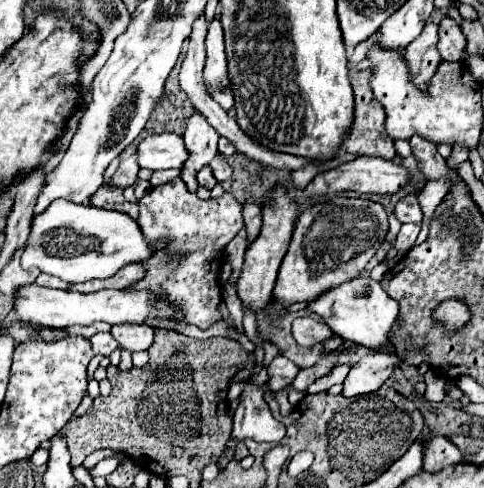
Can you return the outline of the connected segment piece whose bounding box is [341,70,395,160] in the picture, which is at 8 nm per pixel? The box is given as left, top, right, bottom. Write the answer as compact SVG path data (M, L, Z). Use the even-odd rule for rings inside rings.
M371 70L351 72L351 84L353 84L353 92L355 92L355 122L353 122L351 134L343 142L341 150L361 154L361 156L381 156L385 160L393 160L395 146L393 146L393 138L385 132L385 110L379 104L379 100L373 96L369 80L371 80Z

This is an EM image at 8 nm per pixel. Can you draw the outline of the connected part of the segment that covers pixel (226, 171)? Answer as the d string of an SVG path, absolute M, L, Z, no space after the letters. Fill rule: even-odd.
M217 156L217 158L213 158L209 166L211 166L213 176L217 178L217 182L225 182L225 180L229 180L229 178L231 178L231 174L233 174L233 168L231 168L225 160L221 160L219 156Z

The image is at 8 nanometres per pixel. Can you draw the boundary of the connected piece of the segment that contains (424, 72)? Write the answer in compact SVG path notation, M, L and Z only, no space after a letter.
M427 22L423 32L403 52L415 88L423 92L427 90L429 80L437 70L437 64L441 64L441 56L437 52L437 28L439 28L437 24Z

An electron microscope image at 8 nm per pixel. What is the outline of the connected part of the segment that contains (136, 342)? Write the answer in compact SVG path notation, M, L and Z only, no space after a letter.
M117 324L111 328L111 336L121 344L121 348L131 352L149 350L153 344L153 328L145 324Z

